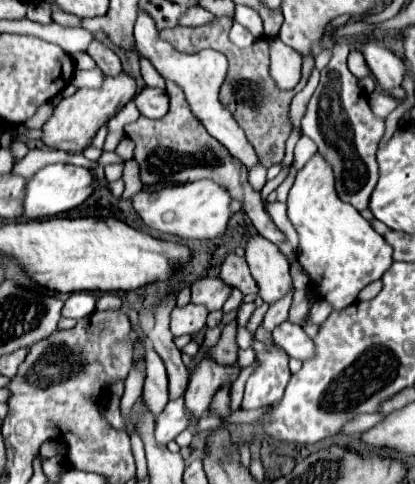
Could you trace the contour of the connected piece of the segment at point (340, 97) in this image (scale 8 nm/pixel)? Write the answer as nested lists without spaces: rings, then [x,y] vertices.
[[[340,41],[334,45],[334,55],[330,63],[322,69],[320,85],[316,87],[308,111],[302,119],[302,133],[308,135],[322,157],[334,167],[336,191],[342,201],[354,205],[358,211],[368,209],[372,187],[378,181],[376,149],[384,135],[386,123],[378,119],[370,107],[368,99],[356,83],[356,77],[346,67],[346,57],[350,53],[350,41]]]

